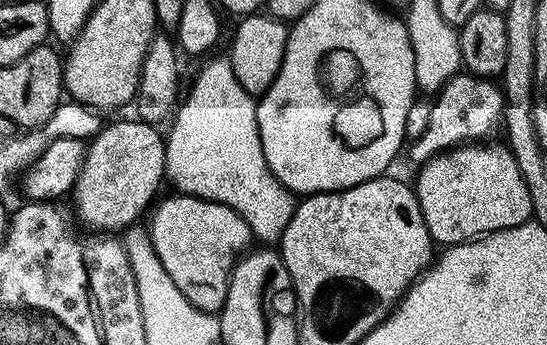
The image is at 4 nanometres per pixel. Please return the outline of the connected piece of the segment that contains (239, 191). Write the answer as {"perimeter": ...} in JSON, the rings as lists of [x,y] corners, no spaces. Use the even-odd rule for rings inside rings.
{"perimeter":[[[227,56],[216,57],[213,61],[206,62],[197,71],[196,82],[193,83],[188,98],[186,97],[187,93],[171,118],[172,130],[167,130],[164,143],[164,172],[170,185],[172,181],[173,187],[176,188],[173,190],[230,207],[248,224],[257,242],[279,242],[280,236],[290,223],[298,201],[272,174],[266,163],[256,118],[257,98],[247,93],[242,83],[238,83],[232,70],[231,60]]]}

